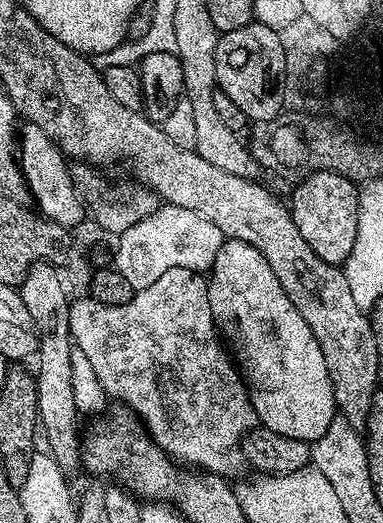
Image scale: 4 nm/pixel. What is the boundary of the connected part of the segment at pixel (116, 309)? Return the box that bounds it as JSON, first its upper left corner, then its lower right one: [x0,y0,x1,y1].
[70,269,259,478]

